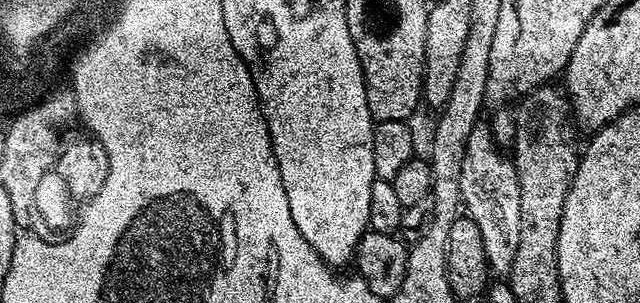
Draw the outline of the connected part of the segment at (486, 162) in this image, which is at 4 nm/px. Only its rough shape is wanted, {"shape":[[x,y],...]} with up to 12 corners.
{"shape":[[477,122],[460,199],[489,269],[507,277],[522,206],[511,155]]}

